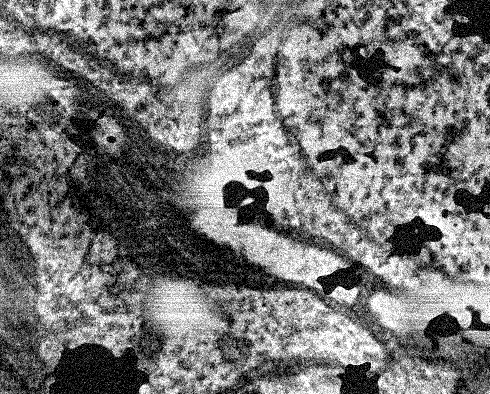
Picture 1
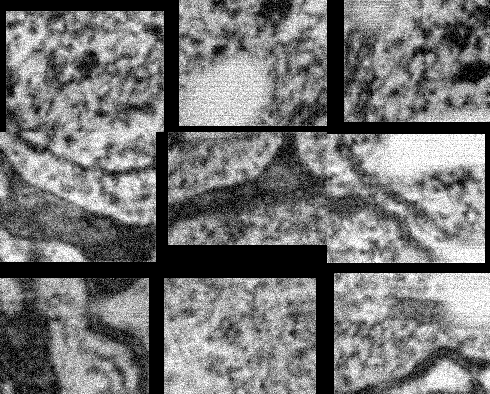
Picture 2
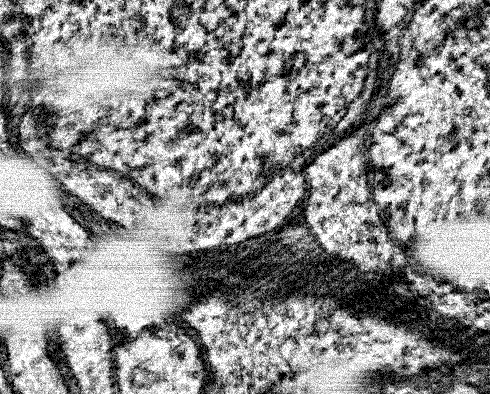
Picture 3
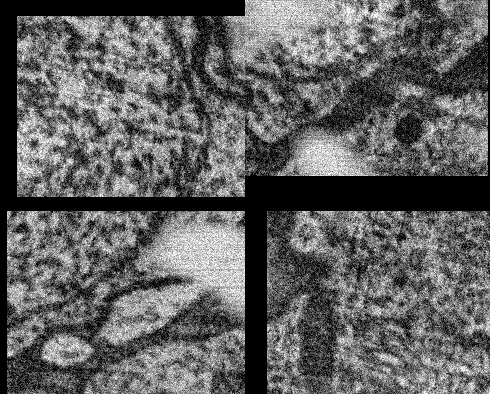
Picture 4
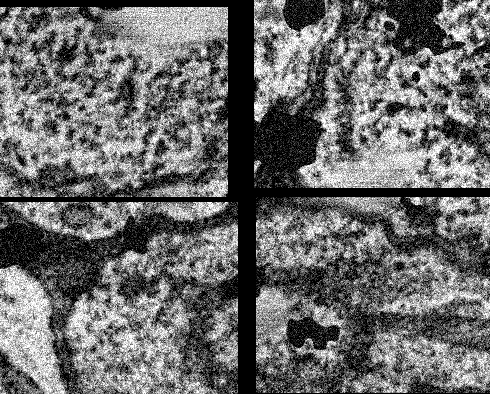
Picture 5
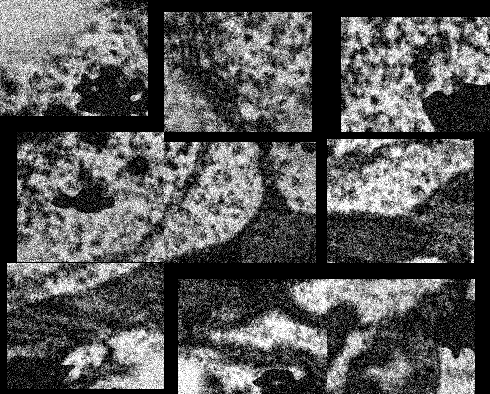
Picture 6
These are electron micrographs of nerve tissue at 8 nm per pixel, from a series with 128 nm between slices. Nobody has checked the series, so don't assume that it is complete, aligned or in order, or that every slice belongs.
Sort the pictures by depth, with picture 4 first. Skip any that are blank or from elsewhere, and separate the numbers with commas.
4, 1, 6, 3, 2, 5

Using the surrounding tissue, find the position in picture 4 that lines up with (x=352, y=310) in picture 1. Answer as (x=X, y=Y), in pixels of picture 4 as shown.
(x=96, y=364)

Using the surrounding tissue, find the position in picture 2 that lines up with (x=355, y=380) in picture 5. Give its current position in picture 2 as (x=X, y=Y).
(x=381, y=364)

